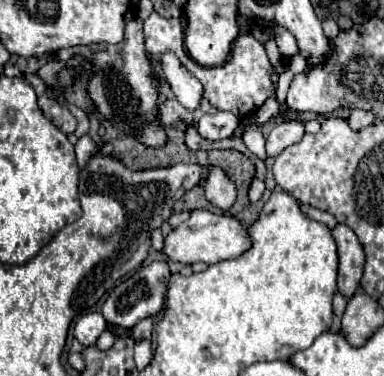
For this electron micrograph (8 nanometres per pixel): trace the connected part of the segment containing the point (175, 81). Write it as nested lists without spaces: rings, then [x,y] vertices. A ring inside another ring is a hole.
[[[168,52],[160,54],[160,70],[168,80],[176,100],[188,110],[198,110],[204,98],[202,82],[196,80],[192,74],[188,74],[188,70],[180,64],[180,60]]]

